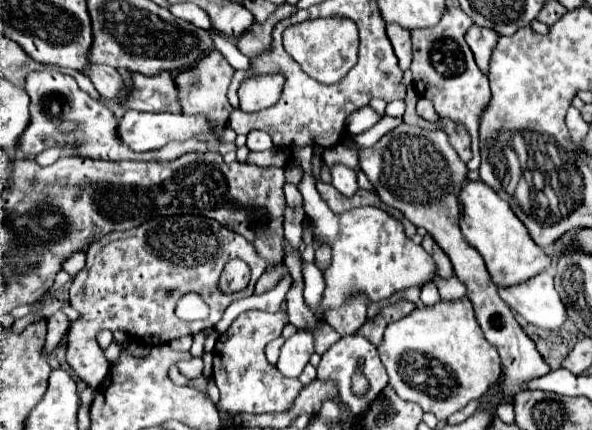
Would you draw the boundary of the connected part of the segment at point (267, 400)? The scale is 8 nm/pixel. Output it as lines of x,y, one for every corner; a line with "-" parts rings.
248,310
240,314
224,334
220,334
214,348
214,382
220,388
220,410
228,414
264,414
286,412
290,408
302,390
302,384
296,378
284,378
264,356
264,346
280,336
286,322
288,318
284,312
268,314
260,310

